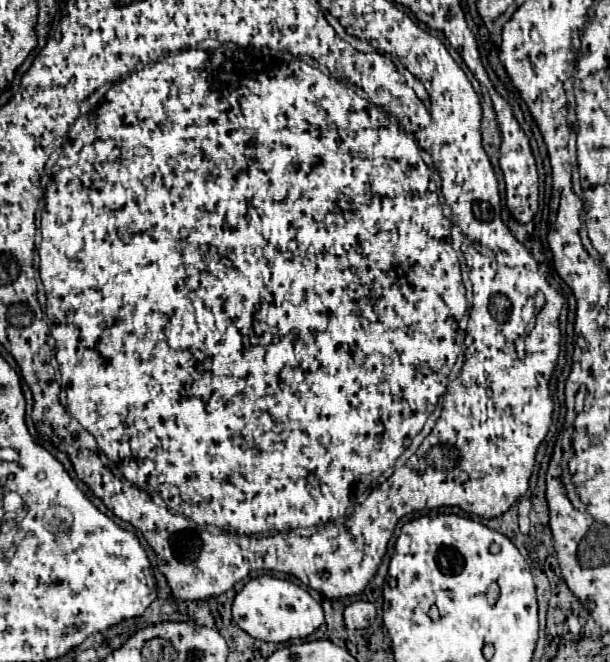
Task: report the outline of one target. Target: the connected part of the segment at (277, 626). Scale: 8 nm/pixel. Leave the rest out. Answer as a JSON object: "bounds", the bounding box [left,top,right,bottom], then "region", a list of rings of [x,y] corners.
{"bounds":[234,576,324,644],"region":[[[274,576],[252,578],[234,598],[234,622],[252,638],[282,644],[288,640],[302,640],[324,624],[322,606],[300,586]]]}

